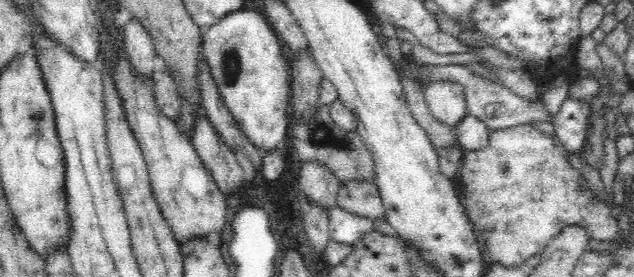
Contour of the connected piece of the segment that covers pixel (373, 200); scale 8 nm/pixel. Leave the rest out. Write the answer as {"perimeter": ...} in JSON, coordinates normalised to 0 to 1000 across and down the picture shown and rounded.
{"perimeter":[[[585,650],[544,657],[535,675],[532,740],[552,773],[587,798],[607,783],[607,747],[595,668]]]}

